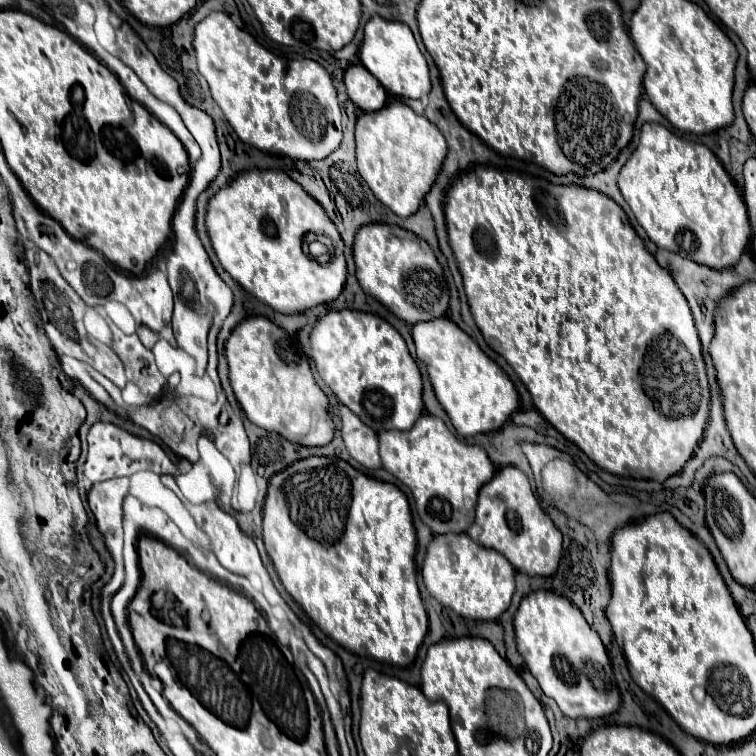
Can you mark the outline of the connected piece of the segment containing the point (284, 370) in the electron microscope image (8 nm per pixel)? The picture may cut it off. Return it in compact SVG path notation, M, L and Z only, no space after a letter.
M248 317L236 325L230 339L226 341L226 357L230 365L230 383L232 383L234 395L240 407L244 409L246 417L254 425L274 431L284 439L304 447L322 447L332 441L336 427L328 415L328 397L314 381L310 363L302 353L300 343L296 341L294 335L288 335L284 329L280 329L266 317Z

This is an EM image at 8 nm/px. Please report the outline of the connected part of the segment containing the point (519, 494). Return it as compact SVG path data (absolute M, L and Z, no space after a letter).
M518 467L498 469L494 479L480 489L474 523L482 529L478 543L502 553L516 571L550 577L558 569L562 555L562 533L542 509L532 493L528 477Z

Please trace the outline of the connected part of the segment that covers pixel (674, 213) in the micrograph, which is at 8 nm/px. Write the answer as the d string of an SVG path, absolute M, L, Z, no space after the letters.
M644 123L640 133L640 143L630 155L626 165L620 171L618 187L630 205L636 221L644 227L648 237L662 249L684 255L694 263L706 265L710 269L728 269L734 267L750 241L750 221L746 205L724 171L718 157L702 143L686 141L660 123Z

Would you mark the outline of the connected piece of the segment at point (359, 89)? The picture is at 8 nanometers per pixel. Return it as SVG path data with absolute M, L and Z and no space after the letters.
M350 65L348 73L344 73L344 83L348 83L348 97L362 111L380 111L386 105L386 91L366 71L362 65Z

